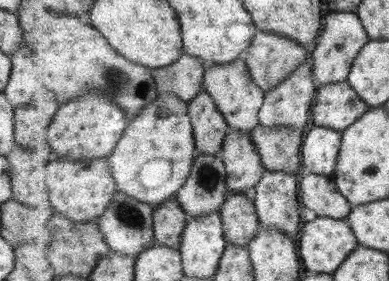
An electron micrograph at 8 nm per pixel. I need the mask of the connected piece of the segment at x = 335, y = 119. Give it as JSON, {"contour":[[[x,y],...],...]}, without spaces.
{"contour":[[[348,81],[320,85],[318,100],[314,105],[316,126],[344,132],[358,119],[366,116],[372,107],[358,96],[357,90]]]}

